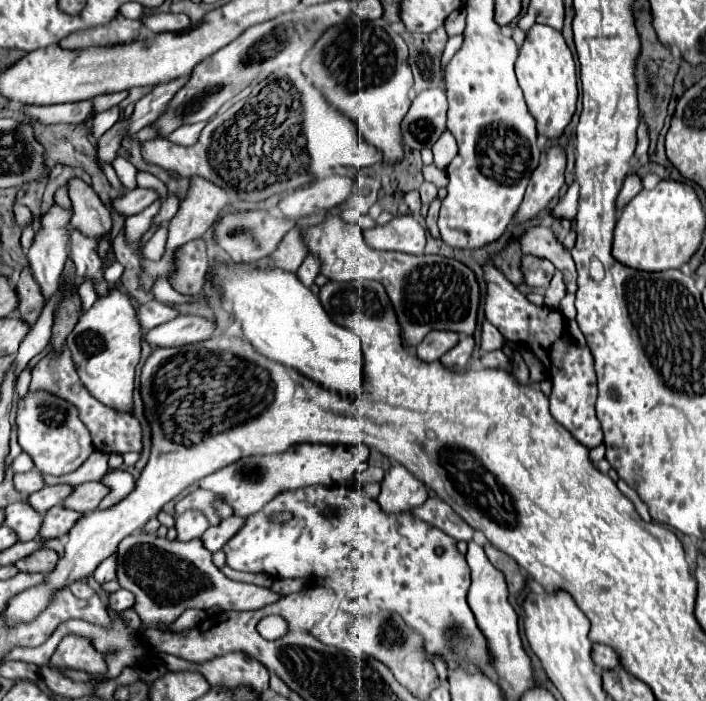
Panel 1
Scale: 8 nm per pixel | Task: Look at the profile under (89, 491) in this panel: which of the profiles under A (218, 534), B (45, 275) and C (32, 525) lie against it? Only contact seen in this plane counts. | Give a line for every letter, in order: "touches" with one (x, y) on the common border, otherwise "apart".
A: apart
B: apart
C: apart

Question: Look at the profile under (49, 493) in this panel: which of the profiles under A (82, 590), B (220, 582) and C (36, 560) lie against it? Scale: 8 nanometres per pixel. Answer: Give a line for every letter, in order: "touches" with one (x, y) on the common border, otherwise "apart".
A: apart
B: apart
C: apart

